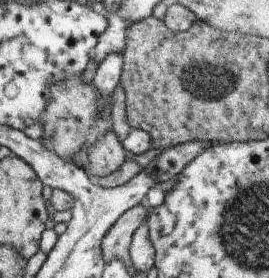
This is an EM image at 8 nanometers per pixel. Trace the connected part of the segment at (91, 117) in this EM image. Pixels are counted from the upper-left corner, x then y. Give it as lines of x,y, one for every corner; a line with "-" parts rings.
83,73
70,77
52,85
50,87
50,101
46,103
46,109
42,113
42,117
38,122
43,124
43,133
40,137
40,143
44,147
48,147
50,151
54,151
58,157
62,157
64,161
73,163
74,155
78,155
80,151
89,151
90,147
102,139
108,131
112,130
112,99
110,105
104,107
102,115
98,115
98,89
94,87
93,81
85,82

